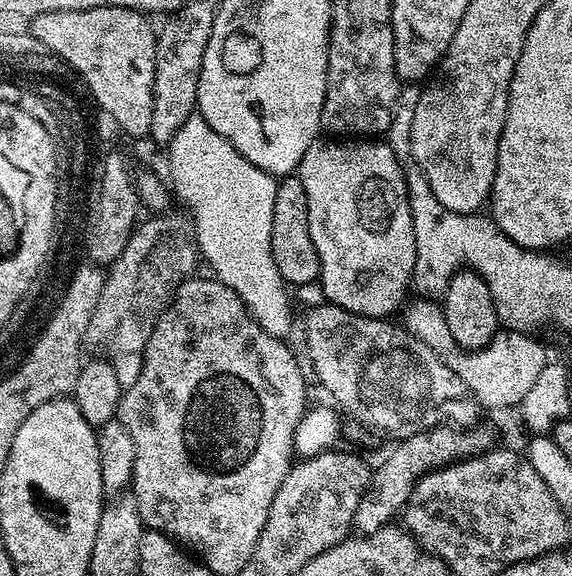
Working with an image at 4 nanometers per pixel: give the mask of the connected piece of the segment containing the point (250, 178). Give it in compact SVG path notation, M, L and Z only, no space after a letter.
M193 115L178 127L174 139L166 146L168 152L168 173L170 188L177 198L188 204L196 235L199 252L208 260L213 269L215 280L222 282L244 300L248 311L272 337L281 339L289 335L288 328L292 325L292 309L288 306L288 297L284 294L286 282L281 277L278 267L274 267L274 259L270 251L270 223L276 202L277 178L273 174L254 167L254 163L240 154L231 143L222 139L218 131L206 123L206 119Z

